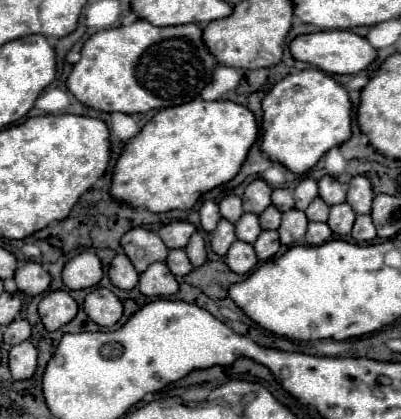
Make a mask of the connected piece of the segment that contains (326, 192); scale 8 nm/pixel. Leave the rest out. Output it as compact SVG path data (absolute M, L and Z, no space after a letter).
M323 176L319 180L319 196L329 204L339 204L339 202L345 202L345 196L347 196L347 186L337 182L337 178L333 176Z

